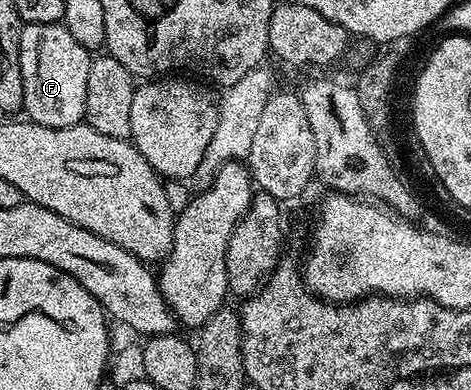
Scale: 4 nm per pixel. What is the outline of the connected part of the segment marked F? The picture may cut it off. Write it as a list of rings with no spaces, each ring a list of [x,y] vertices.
[[[26,24],[21,32],[21,84],[23,85],[22,113],[30,121],[45,128],[69,128],[84,121],[85,92],[89,88],[89,68],[92,55],[73,36],[67,27],[53,24]]]

